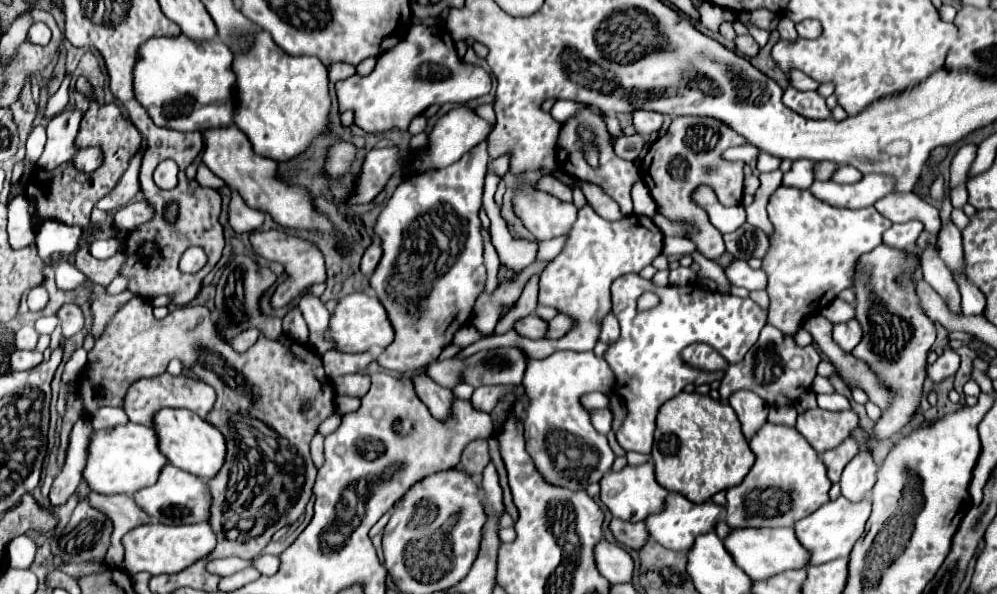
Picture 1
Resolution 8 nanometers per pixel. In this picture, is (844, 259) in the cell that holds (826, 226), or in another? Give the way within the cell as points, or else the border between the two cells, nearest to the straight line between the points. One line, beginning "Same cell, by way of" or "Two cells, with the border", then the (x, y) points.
Same cell, by way of (844, 239)

